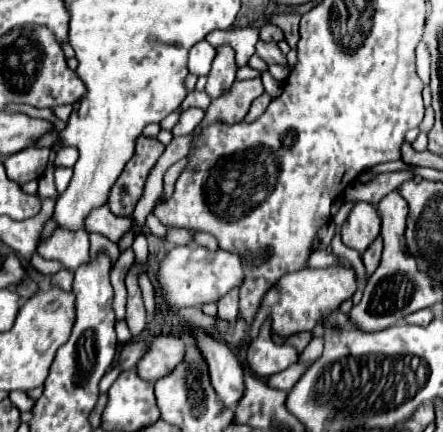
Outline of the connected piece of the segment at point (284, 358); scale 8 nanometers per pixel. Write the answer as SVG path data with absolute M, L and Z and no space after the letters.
M267 318L261 324L259 334L251 340L251 344L247 348L247 366L259 378L269 378L299 360L299 352L293 346L275 344L271 340L269 324L271 324L271 320Z

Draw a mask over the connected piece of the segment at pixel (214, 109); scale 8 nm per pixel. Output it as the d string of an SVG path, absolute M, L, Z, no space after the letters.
M253 78L253 80L243 80L243 82L235 82L231 86L231 90L227 90L221 98L215 98L205 114L205 120L195 128L193 134L197 134L203 126L215 122L215 120L223 120L223 122L241 122L247 112L249 106L255 98L259 98L263 94L263 86L261 86L261 78Z

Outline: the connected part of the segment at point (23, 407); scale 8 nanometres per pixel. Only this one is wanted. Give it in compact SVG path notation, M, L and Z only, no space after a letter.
M11 392L9 398L11 398L11 402L13 402L21 412L31 410L31 406L33 406L33 400L31 400L25 392Z

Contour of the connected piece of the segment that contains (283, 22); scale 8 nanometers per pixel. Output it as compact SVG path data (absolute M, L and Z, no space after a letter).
M297 12L271 16L271 22L283 30L285 40L291 48L296 48L297 42L299 42L299 20L301 20L301 14L297 14Z

